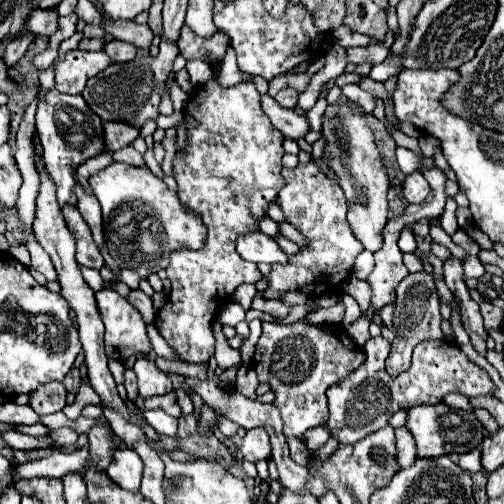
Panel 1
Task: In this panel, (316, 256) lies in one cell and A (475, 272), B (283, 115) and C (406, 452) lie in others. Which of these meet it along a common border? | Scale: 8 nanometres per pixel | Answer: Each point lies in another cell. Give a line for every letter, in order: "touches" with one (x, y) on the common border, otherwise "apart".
A: apart
B: apart
C: apart

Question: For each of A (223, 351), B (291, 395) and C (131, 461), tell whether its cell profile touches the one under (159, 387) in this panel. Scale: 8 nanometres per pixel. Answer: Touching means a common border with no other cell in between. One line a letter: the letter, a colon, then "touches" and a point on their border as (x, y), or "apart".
A: apart
B: apart
C: apart

